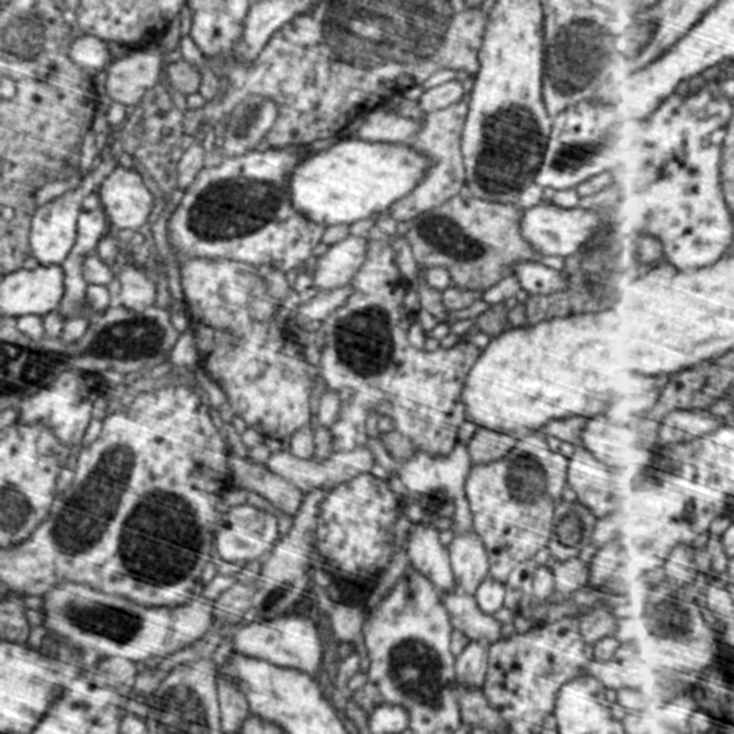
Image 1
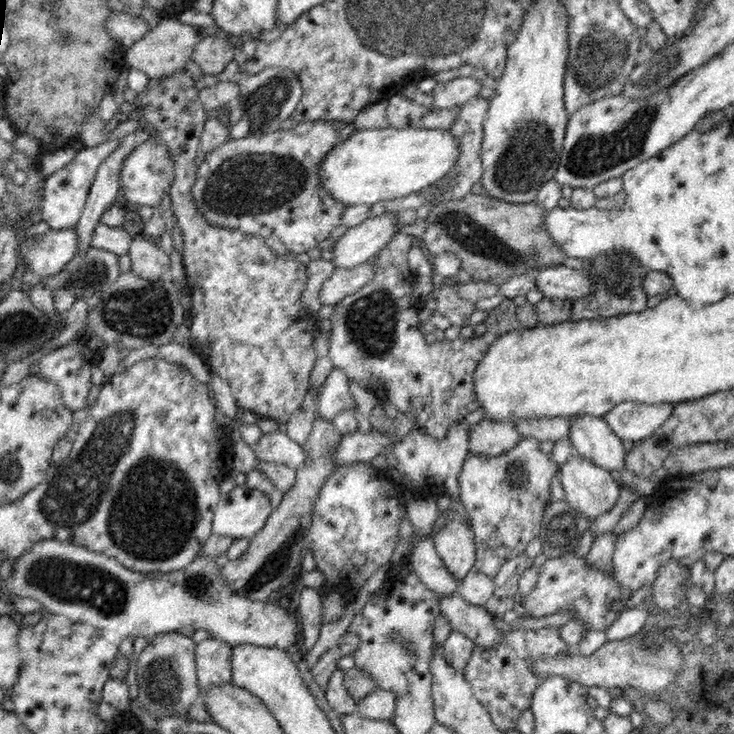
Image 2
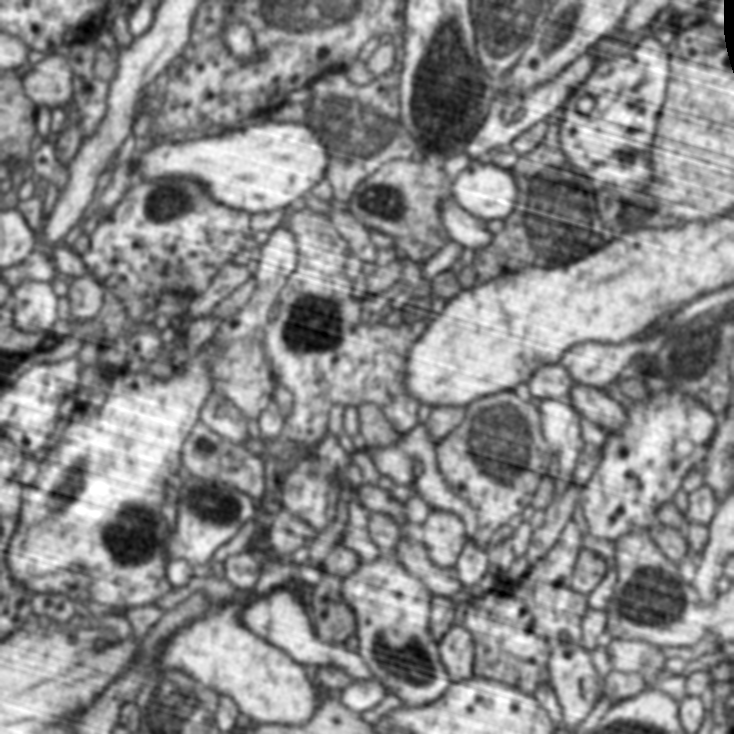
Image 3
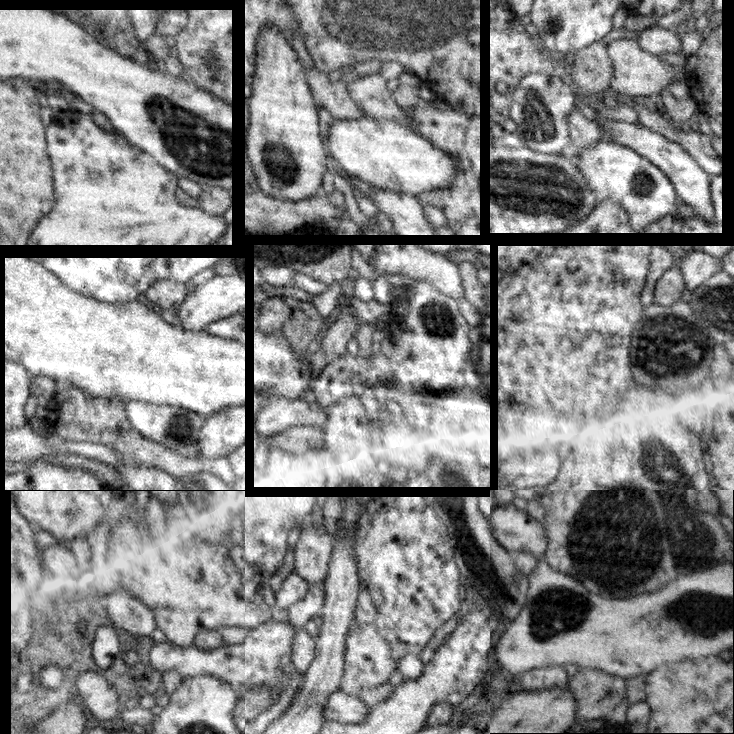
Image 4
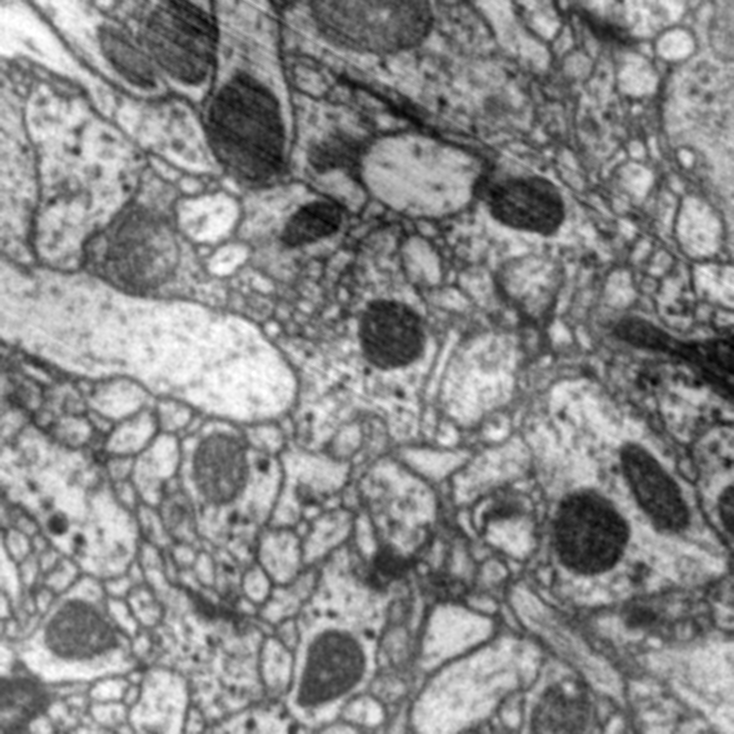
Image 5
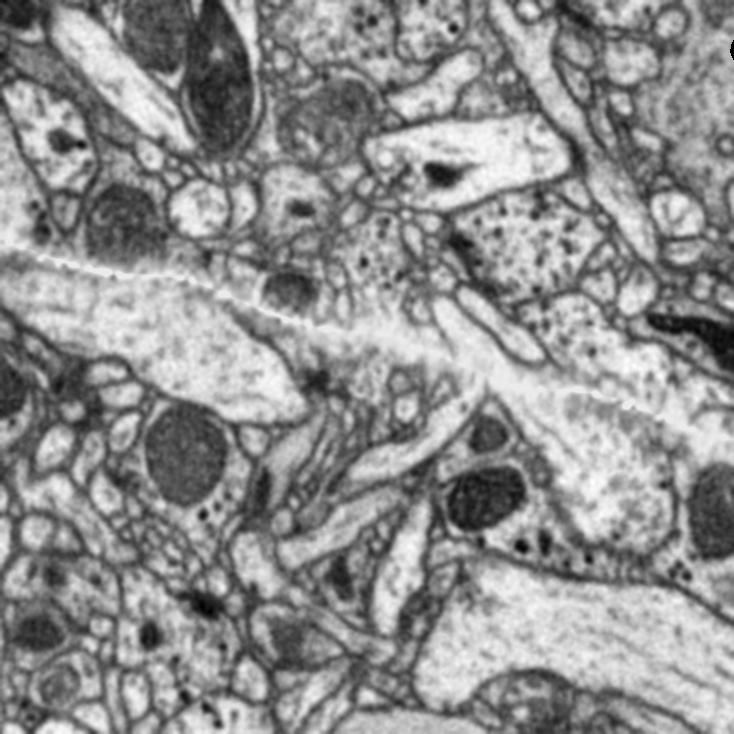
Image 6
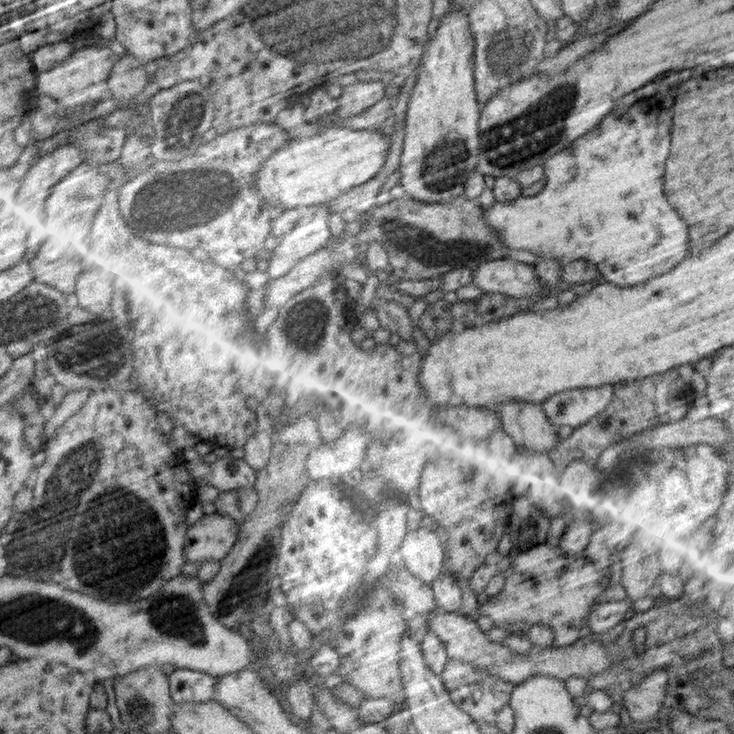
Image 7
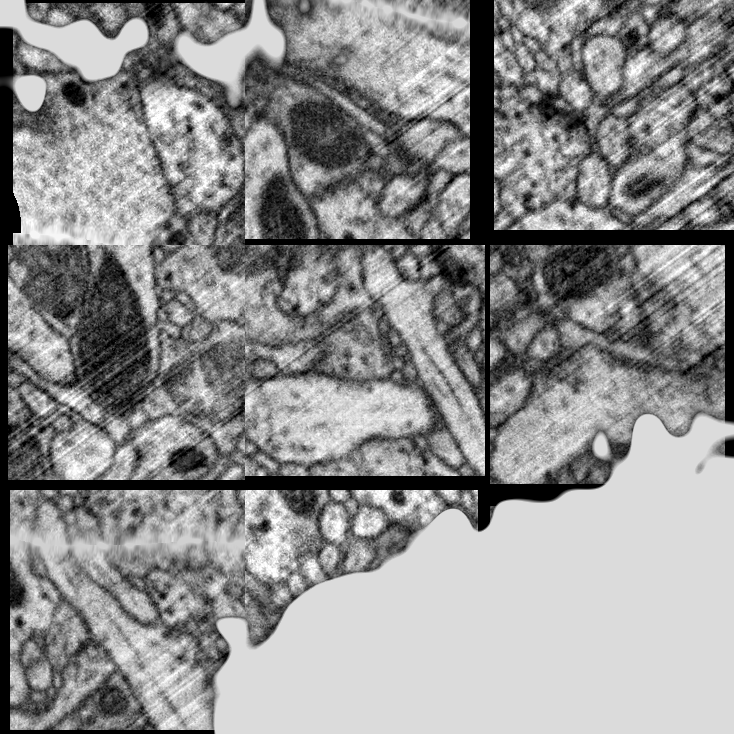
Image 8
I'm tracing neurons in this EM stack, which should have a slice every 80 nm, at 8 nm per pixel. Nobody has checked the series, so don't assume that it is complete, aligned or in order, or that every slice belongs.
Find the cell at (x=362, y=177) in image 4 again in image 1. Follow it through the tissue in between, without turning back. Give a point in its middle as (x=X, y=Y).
(x=340, y=185)

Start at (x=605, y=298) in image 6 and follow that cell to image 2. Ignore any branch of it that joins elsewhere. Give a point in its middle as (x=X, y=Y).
(x=149, y=262)

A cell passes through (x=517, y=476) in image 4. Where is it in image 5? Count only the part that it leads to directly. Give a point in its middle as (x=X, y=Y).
(x=435, y=465)

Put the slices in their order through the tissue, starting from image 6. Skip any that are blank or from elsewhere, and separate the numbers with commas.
6, 8, 3, 5, 1, 2, 7, 4

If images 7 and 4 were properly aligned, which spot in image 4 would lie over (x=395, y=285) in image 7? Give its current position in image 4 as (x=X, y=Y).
(x=347, y=285)

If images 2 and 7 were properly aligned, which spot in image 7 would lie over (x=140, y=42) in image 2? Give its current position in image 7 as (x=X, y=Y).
(x=52, y=70)

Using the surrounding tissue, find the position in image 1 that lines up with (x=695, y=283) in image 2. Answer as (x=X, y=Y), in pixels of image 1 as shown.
(x=683, y=252)

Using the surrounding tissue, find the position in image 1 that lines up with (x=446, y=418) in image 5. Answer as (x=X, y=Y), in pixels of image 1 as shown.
(x=306, y=428)

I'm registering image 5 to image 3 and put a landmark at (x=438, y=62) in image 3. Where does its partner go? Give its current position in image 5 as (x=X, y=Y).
(x=251, y=85)

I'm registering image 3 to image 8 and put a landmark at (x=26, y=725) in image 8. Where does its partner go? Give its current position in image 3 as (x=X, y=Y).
(x=291, y=467)

